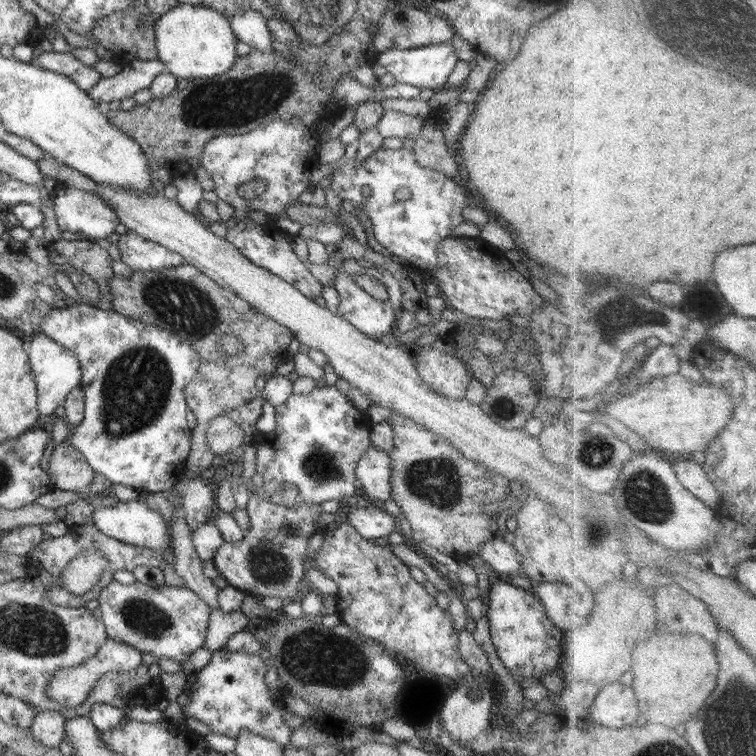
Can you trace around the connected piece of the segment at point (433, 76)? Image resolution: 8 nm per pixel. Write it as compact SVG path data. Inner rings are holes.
M450 42L406 50L390 49L381 52L376 60L377 64L384 66L394 76L396 83L406 83L419 89L432 88L433 90L442 88L446 84L458 61L454 46Z

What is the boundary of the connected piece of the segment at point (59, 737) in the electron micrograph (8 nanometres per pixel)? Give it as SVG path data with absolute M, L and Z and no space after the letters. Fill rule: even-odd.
M57 710L38 713L29 726L32 736L50 748L57 748L65 739L64 725L67 720Z

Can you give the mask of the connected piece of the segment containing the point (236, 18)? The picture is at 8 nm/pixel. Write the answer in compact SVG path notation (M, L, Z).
M248 7L230 16L229 21L238 41L260 52L273 52L271 32L263 14Z

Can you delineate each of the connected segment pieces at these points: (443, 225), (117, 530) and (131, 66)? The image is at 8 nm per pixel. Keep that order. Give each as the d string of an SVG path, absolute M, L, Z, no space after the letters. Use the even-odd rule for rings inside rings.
M406 144L405 146L401 147L400 149L393 150L386 146L380 147L378 150L371 153L366 159L364 159L360 163L360 168L354 167L352 165L352 161L345 161L344 163L340 163L338 169L334 171L334 178L332 179L332 183L329 185L332 190L335 190L338 196L341 198L343 204L348 208L354 207L357 208L359 204L366 216L371 220L372 226L374 229L374 234L376 240L387 248L387 250L394 254L395 256L400 256L404 263L408 262L411 267L422 269L426 272L430 272L432 268L436 268L438 264L437 259L437 252L439 249L439 245L445 238L451 236L452 229L457 225L460 224L464 219L462 218L461 212L463 208L466 208L468 204L474 204L474 200L470 196L470 194L465 190L465 186L461 186L460 184L456 183L452 177L445 175L443 172L436 172L431 168L422 168L416 161L414 156L414 151L410 144Z
M143 500L118 501L113 505L105 503L91 514L88 523L95 525L102 534L129 545L151 548L158 552L172 547L170 531L167 530L167 524L161 513L148 508Z
M156 58L154 60L132 59L129 62L123 62L123 69L120 73L112 77L101 77L101 79L87 92L92 100L95 100L101 106L105 106L114 100L124 100L130 98L138 90L149 88L154 78L164 72L165 65Z

